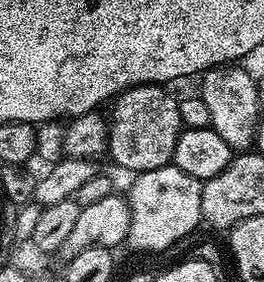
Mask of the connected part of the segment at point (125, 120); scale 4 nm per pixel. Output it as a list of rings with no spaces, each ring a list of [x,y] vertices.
[[[143,83],[129,87],[117,95],[111,104],[112,115],[108,125],[107,154],[124,171],[139,173],[162,169],[172,163],[174,145],[182,130],[180,125],[180,99],[172,96],[167,86]]]

